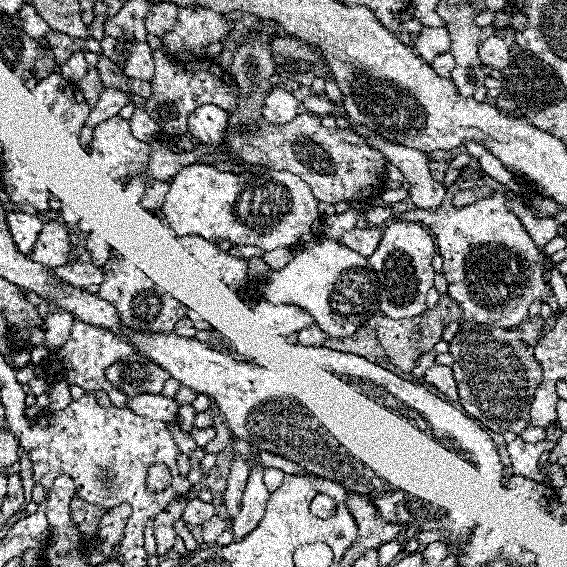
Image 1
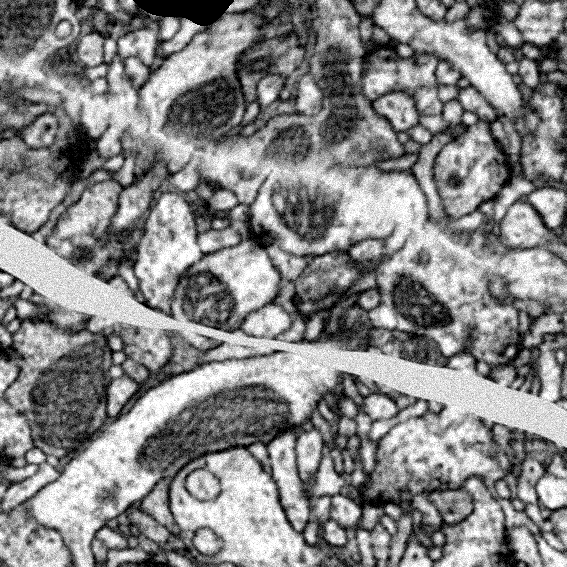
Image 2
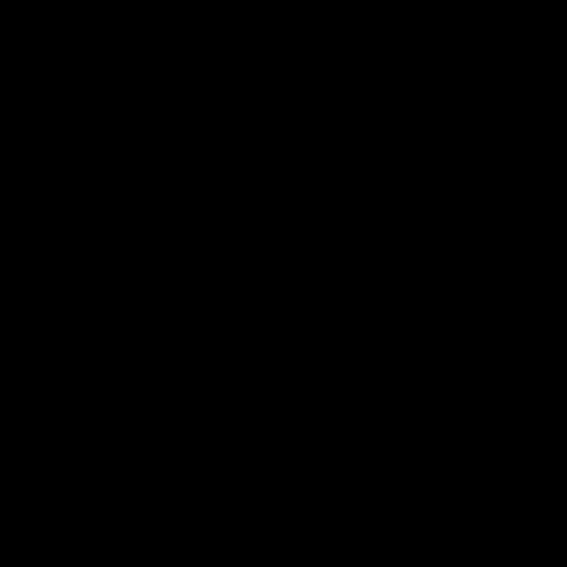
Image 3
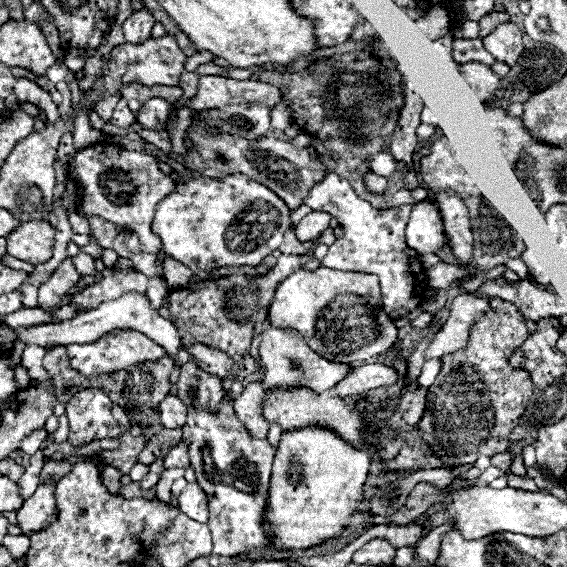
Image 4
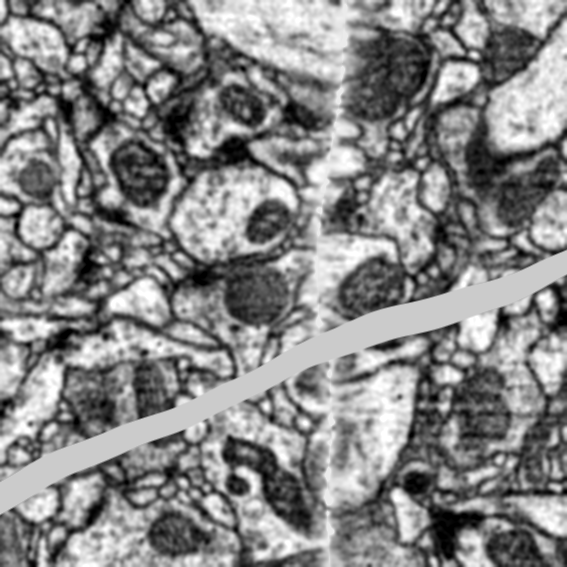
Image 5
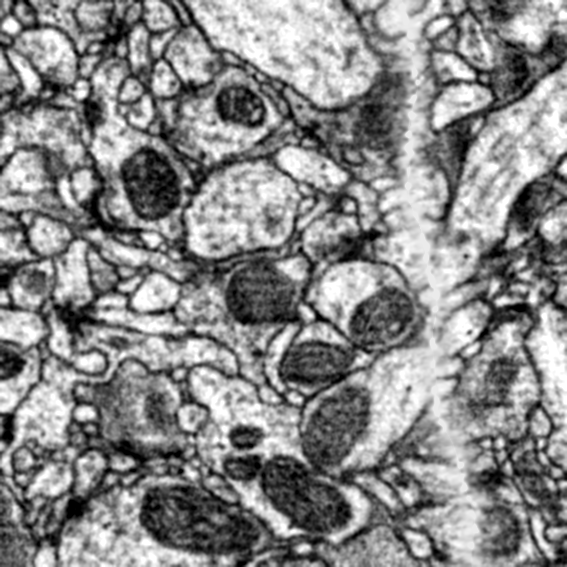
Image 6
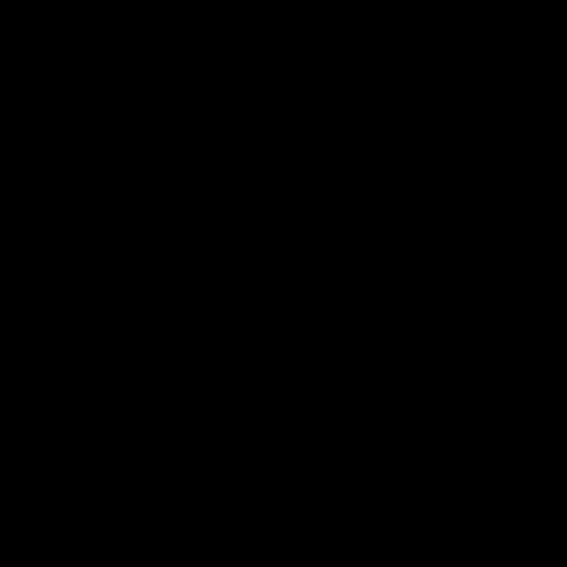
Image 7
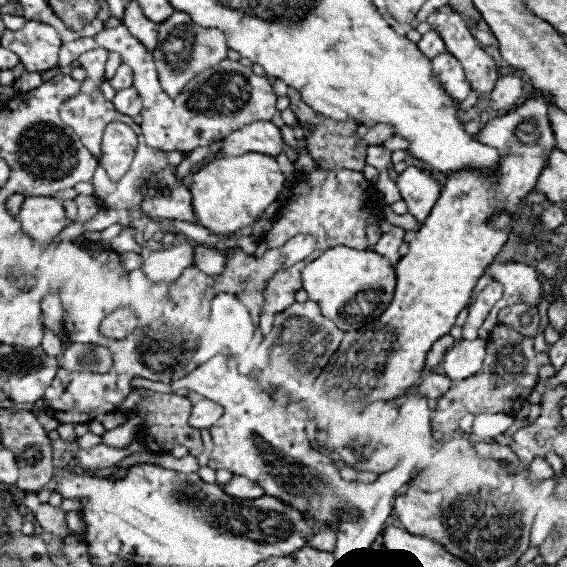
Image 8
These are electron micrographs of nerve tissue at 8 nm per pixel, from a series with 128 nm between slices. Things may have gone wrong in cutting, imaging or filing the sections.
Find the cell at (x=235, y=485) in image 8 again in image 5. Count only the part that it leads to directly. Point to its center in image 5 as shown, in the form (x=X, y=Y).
(x=216, y=507)

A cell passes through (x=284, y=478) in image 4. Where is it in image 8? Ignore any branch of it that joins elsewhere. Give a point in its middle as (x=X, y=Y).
(x=447, y=258)

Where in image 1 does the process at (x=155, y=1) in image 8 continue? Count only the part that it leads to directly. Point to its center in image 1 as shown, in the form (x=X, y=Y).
(x=162, y=17)

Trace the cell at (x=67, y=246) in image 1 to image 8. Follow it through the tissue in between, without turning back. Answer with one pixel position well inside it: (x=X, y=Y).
(x=44, y=218)

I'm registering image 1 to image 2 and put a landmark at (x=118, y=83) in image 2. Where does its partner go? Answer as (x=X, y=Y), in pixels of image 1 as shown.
(x=468, y=84)

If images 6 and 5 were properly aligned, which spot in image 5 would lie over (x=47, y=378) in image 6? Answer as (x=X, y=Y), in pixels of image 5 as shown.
(x=41, y=371)

